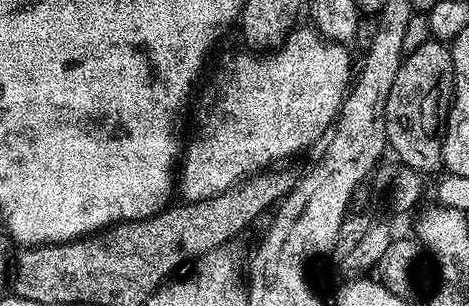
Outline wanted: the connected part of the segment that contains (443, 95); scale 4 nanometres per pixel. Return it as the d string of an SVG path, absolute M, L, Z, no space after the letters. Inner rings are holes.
M432 39L423 43L422 46L415 48L415 51L406 53L401 66L399 67L399 75L395 75L395 83L391 83L391 95L387 95L387 103L385 104L385 139L390 150L397 152L397 157L402 166L406 169L413 169L422 175L430 175L438 168L442 168L441 160L441 141L445 138L445 119L449 115L449 102L453 99L453 51L446 42Z

